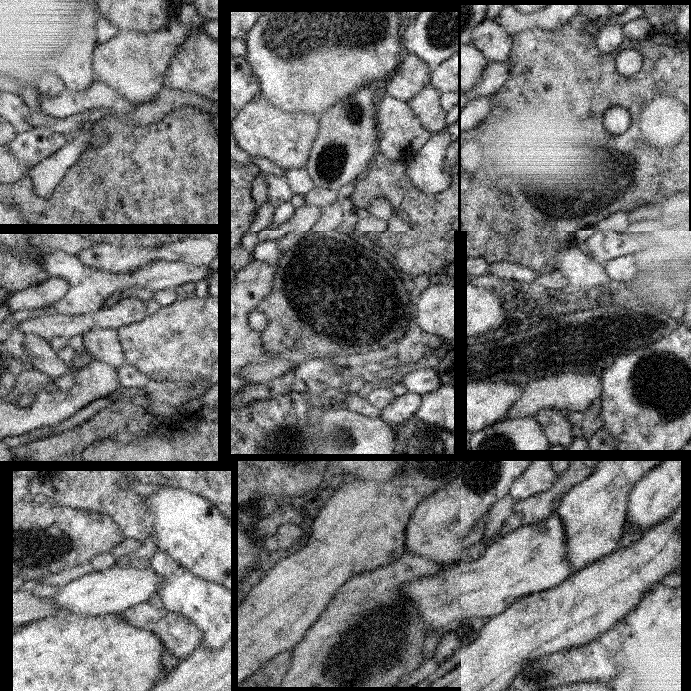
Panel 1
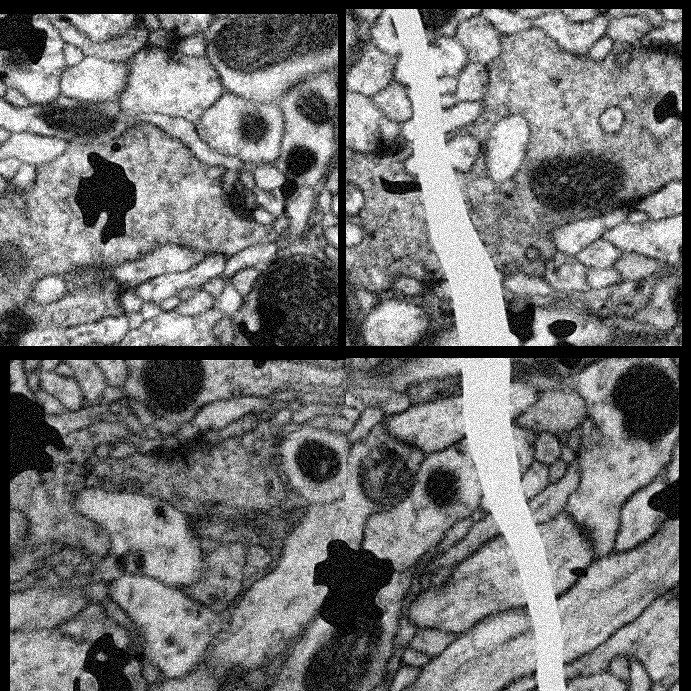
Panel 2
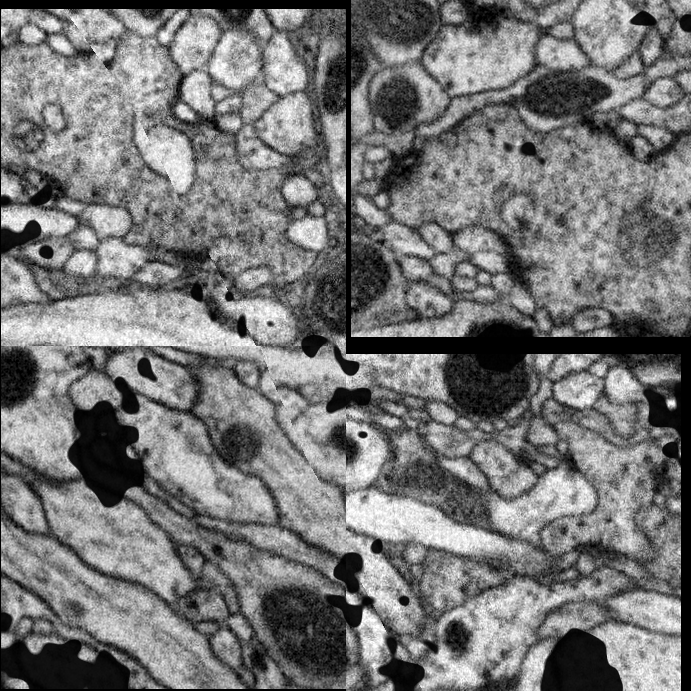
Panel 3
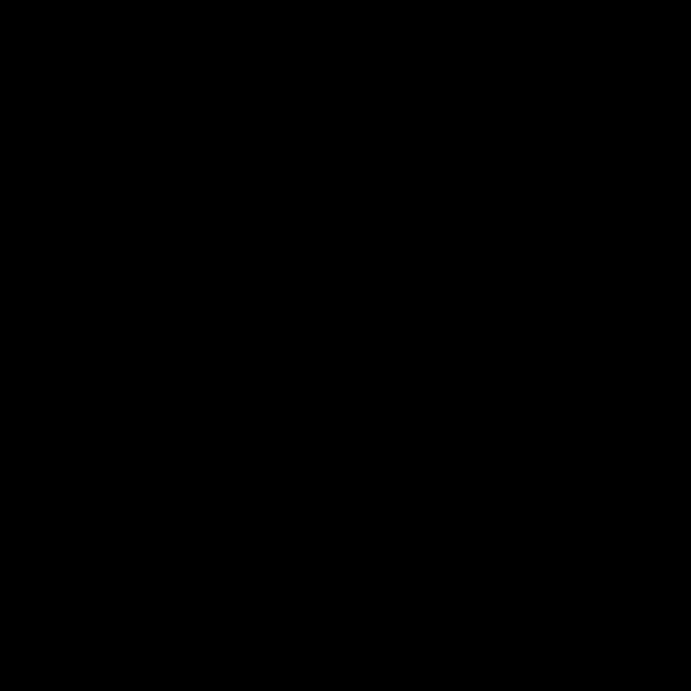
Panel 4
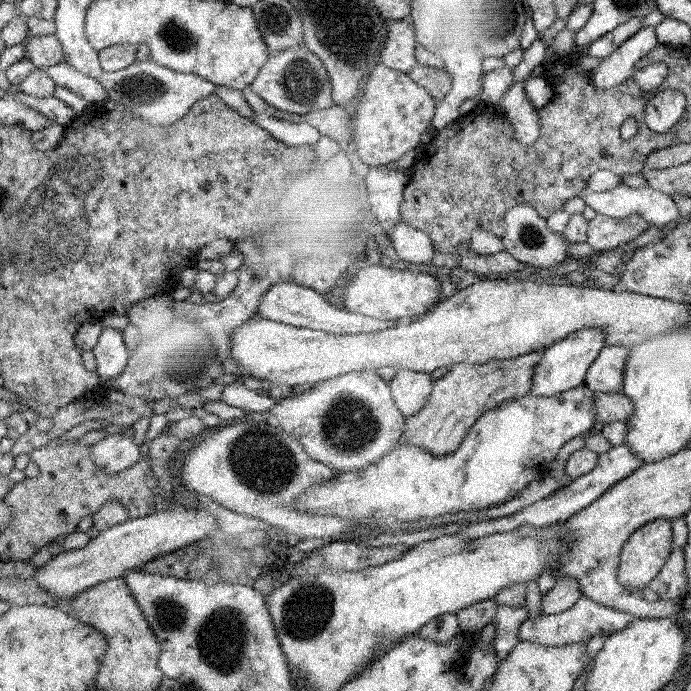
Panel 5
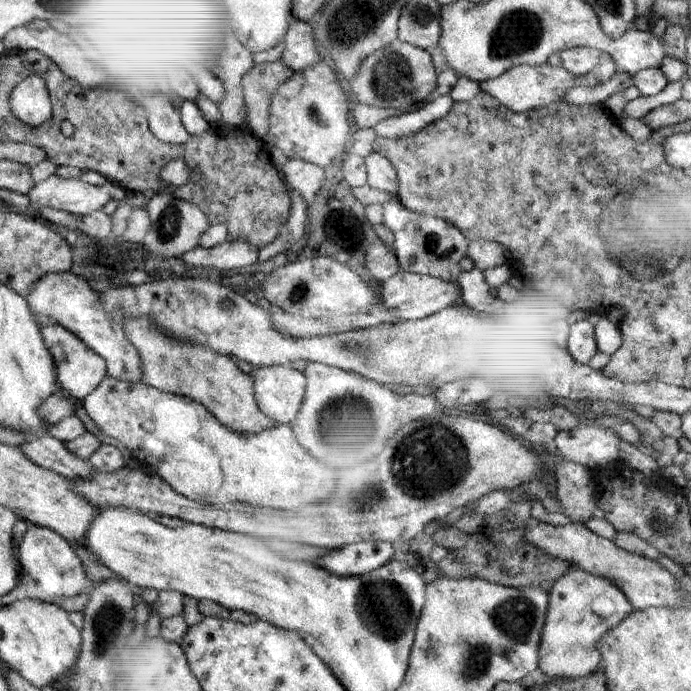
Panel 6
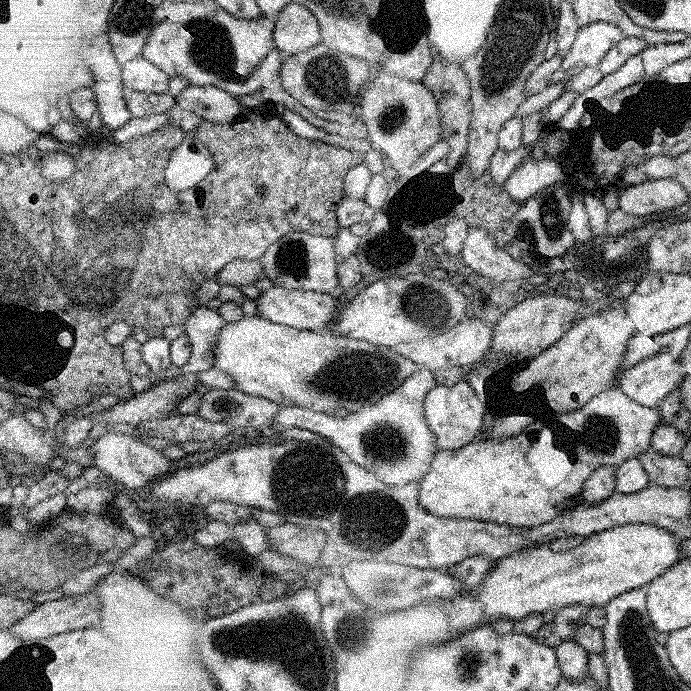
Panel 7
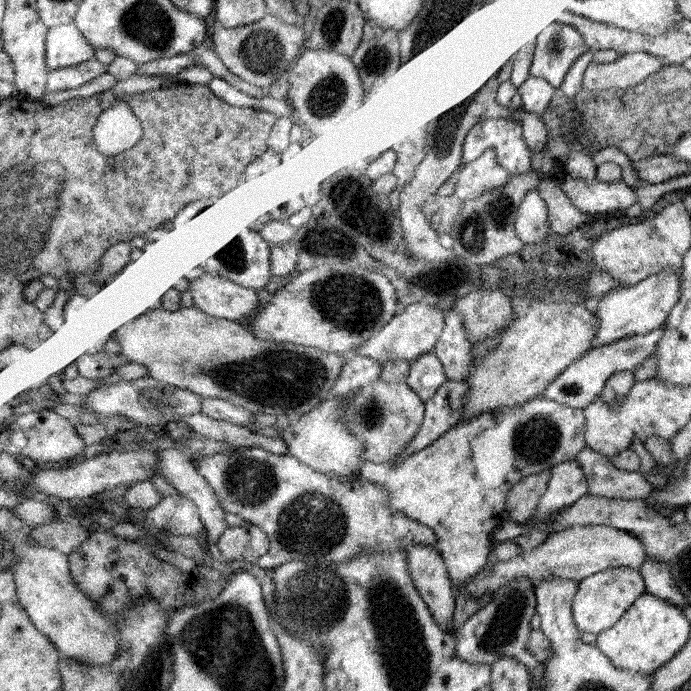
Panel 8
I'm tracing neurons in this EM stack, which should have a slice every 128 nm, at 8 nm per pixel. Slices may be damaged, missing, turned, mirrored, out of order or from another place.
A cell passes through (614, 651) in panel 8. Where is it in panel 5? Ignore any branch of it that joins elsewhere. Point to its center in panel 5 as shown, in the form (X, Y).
(641, 659)

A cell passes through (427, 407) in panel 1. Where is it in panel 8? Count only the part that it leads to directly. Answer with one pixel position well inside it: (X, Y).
(640, 310)

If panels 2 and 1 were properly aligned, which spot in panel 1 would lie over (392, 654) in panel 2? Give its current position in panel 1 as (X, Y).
(431, 634)

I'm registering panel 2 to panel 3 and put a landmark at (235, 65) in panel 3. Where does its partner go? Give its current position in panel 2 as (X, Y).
(435, 55)

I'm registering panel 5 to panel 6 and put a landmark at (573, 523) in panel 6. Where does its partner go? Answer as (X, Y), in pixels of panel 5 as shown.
(117, 523)

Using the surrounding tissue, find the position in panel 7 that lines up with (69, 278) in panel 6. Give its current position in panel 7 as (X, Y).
(654, 289)

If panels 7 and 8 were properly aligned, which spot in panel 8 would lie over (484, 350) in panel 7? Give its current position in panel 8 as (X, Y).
(424, 351)

